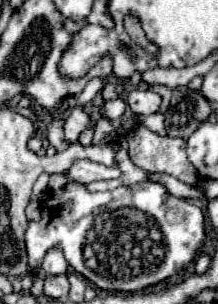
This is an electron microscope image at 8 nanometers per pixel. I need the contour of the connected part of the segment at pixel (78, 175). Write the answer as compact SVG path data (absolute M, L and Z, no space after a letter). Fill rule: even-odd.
M81 159L74 161L73 166L66 173L69 181L79 183L79 185L85 185L97 179L119 179L121 177L121 171L115 167L105 167L105 165Z

